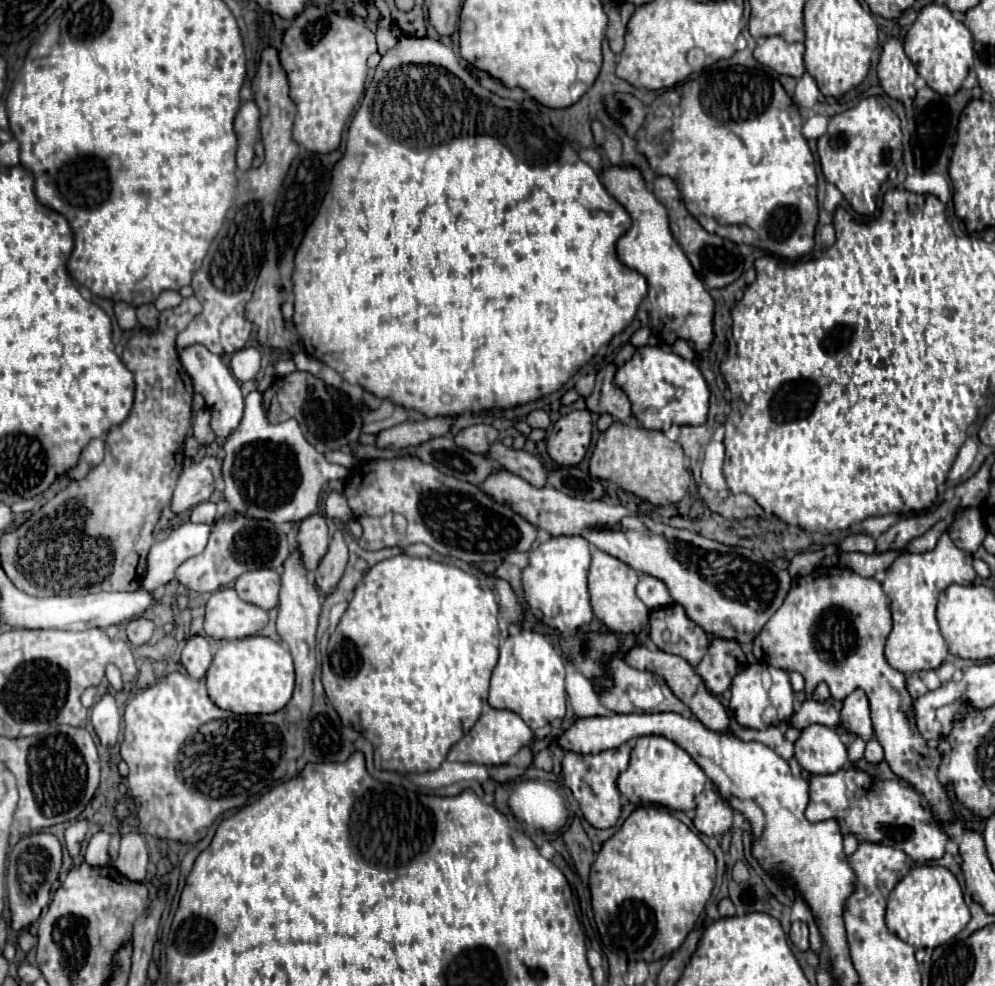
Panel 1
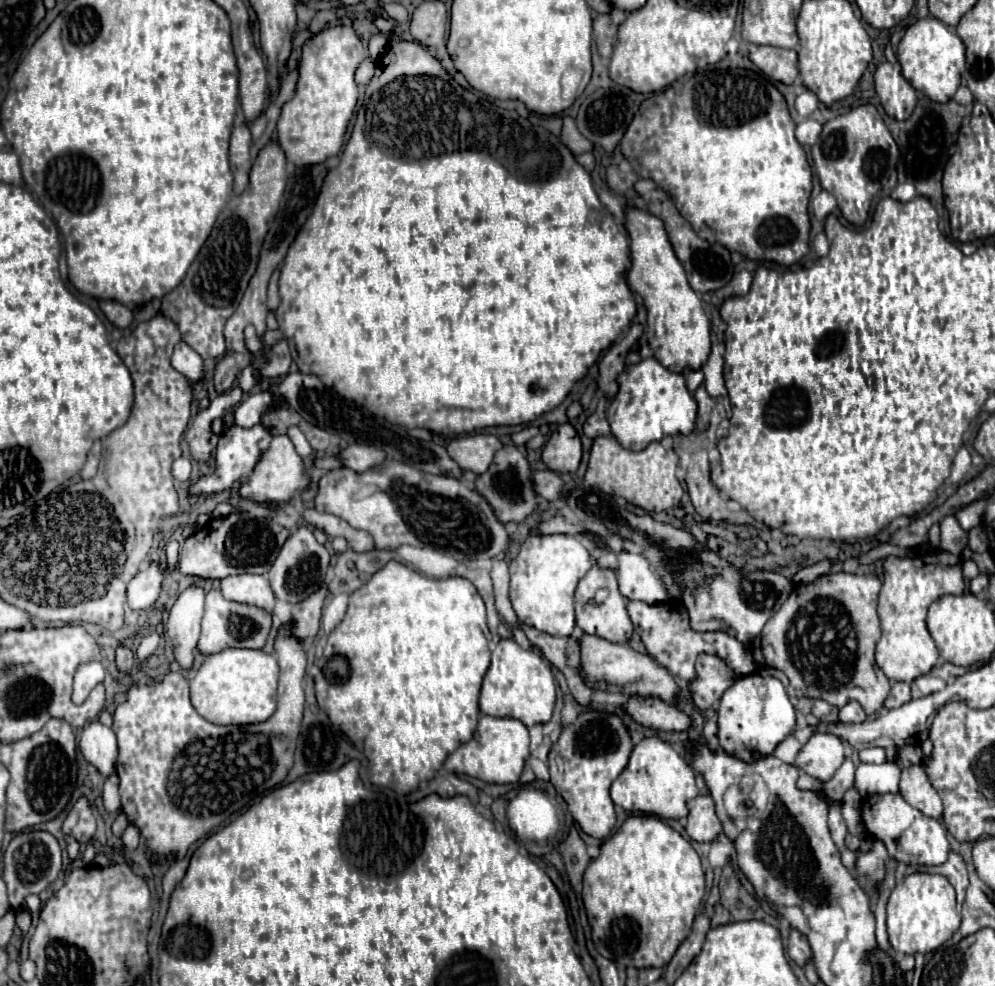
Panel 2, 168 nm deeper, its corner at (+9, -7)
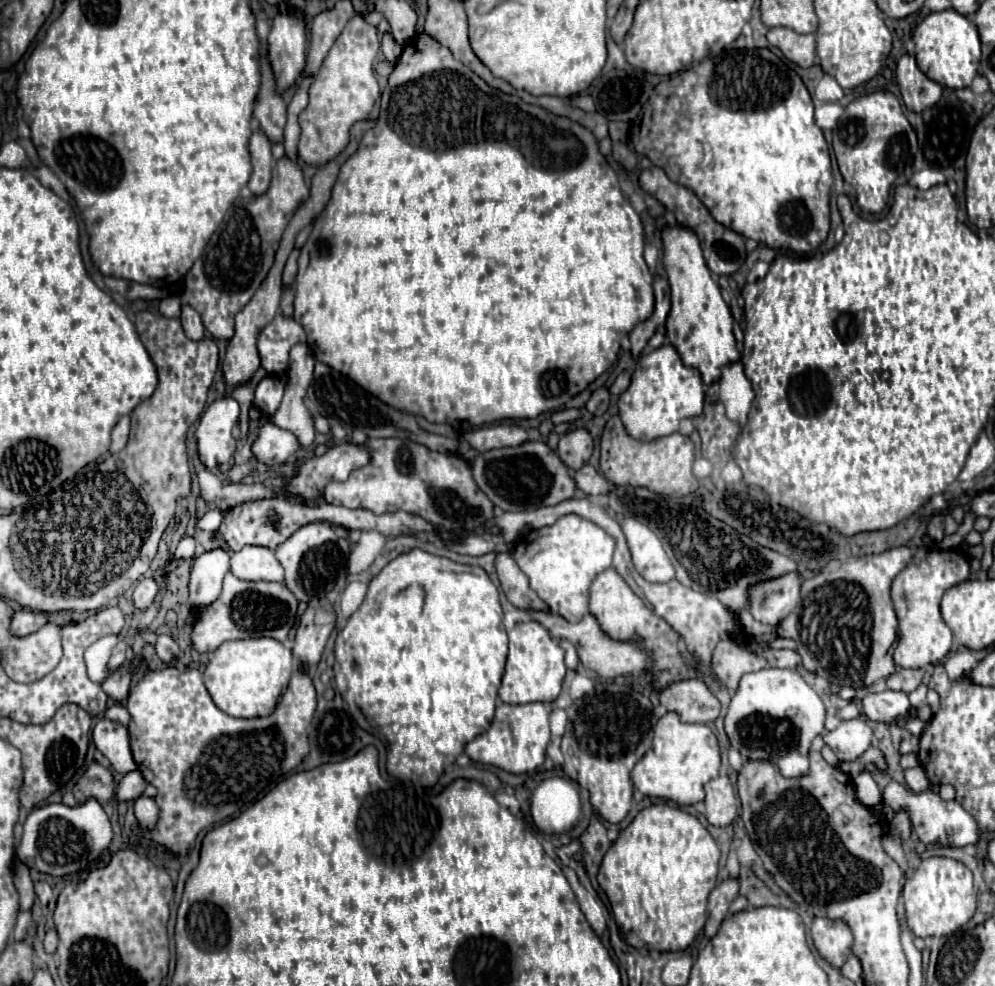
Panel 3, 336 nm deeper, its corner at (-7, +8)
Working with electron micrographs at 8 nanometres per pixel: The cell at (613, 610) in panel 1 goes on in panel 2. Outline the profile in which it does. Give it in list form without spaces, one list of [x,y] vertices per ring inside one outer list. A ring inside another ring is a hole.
[[[592,566],[592,570],[580,580],[576,588],[576,626],[582,628],[586,634],[600,636],[610,642],[628,644],[632,636],[632,622],[626,612],[626,598],[618,590],[618,580],[614,570],[600,570]]]

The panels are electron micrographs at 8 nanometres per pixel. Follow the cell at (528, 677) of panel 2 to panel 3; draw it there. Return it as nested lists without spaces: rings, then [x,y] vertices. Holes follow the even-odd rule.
[[[538,621],[516,623],[516,627],[508,633],[510,651],[506,661],[506,671],[500,685],[500,699],[504,703],[534,703],[534,701],[554,701],[562,689],[562,681],[566,675],[564,651],[562,647],[550,639],[548,631]]]

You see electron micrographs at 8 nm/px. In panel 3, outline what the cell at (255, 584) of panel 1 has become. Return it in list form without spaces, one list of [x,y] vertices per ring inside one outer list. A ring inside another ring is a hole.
[[[244,547],[230,557],[230,571],[242,581],[284,581],[284,569],[274,551],[260,547]]]

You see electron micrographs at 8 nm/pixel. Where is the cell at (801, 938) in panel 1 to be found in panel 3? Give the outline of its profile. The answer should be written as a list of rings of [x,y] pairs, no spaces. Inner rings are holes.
[[[816,917],[810,927],[810,935],[816,951],[832,965],[842,967],[852,947],[852,931],[844,921],[832,921],[828,917]]]

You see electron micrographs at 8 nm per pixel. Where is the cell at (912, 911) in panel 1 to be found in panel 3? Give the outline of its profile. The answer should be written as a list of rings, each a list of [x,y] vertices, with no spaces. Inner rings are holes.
[[[930,857],[920,863],[920,867],[906,879],[902,897],[906,903],[908,927],[916,937],[942,937],[964,927],[976,911],[976,891],[972,883],[972,871],[948,857]]]

